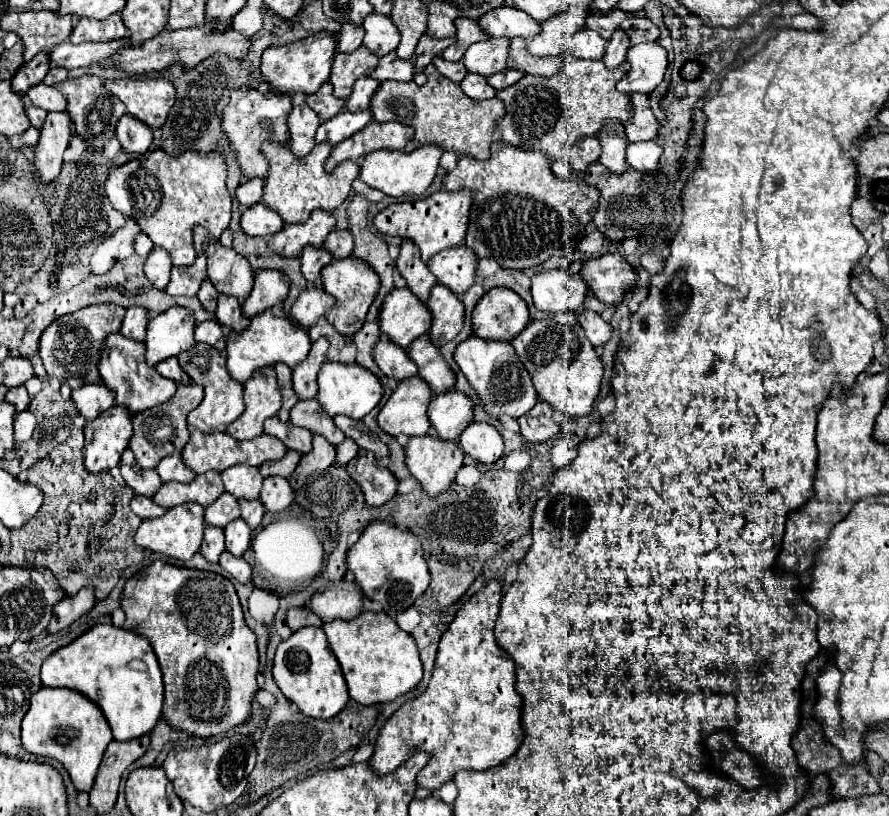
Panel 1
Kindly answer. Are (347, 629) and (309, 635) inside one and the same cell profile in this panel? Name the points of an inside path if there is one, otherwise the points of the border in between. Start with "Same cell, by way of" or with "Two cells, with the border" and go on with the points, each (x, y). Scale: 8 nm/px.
Two cells, with the border (322, 627), (322, 630), (324, 630), (324, 632), (326, 633), (328, 644), (332, 649), (333, 655), (339, 660), (349, 690), (349, 699)

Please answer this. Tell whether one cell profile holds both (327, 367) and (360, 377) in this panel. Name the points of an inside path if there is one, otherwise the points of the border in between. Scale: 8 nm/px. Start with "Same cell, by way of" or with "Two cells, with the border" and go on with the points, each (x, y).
Same cell, by way of (359, 384)

